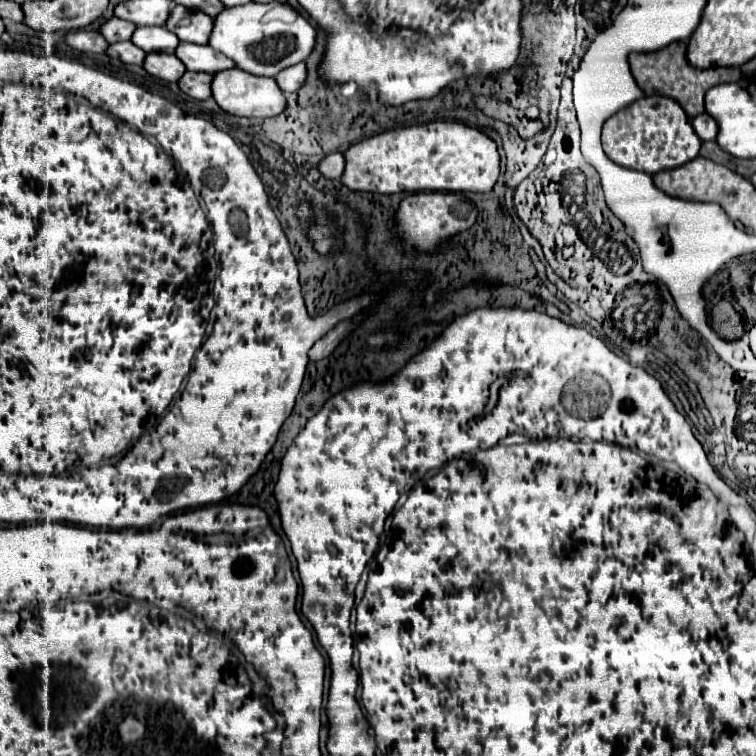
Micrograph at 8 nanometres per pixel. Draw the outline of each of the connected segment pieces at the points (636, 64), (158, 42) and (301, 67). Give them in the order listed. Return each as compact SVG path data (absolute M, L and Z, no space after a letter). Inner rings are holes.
M673 42L671 46L665 46L657 52L643 52L643 54L633 52L629 56L629 66L631 66L631 72L633 72L639 88L647 96L649 96L649 88L653 88L653 92L659 94L659 96L675 98L675 102L679 102L683 106L687 116L695 118L697 114L705 112L703 98L705 98L705 92L711 86L717 86L717 84L723 84L723 82L735 82L743 74L741 74L739 68L707 68L707 70L693 68L685 58L685 50L687 50L687 46L683 42Z
M139 26L139 28L135 28L131 42L145 52L173 54L175 46L179 44L179 38L175 38L175 34L165 30L165 26L149 26L149 28Z
M295 64L287 70L281 70L277 76L275 76L275 82L277 86L283 90L283 94L291 94L295 90L301 88L301 84L305 82L305 64Z

